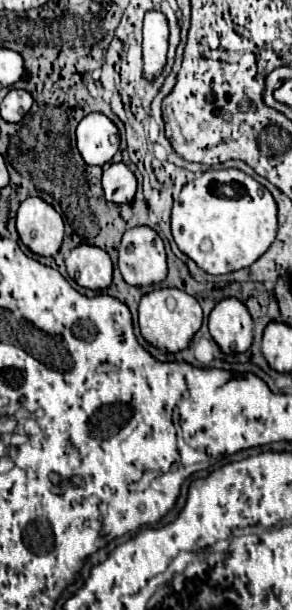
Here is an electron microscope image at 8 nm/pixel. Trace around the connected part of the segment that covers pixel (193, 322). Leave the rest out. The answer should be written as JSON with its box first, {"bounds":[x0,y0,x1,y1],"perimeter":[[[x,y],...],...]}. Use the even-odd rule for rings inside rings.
{"bounds":[139,288,203,354],"perimeter":[[[159,288],[145,294],[139,302],[139,328],[141,336],[155,348],[165,350],[169,354],[177,354],[185,350],[193,336],[199,332],[203,322],[203,310],[199,302],[183,290],[177,288]]]}

